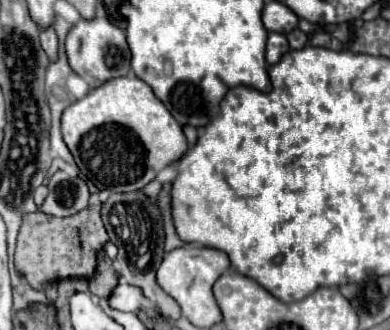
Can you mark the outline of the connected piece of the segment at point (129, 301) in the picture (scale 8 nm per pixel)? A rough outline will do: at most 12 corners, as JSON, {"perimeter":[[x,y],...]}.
{"perimeter":[[122,283],[106,303],[118,311],[138,311],[142,291]]}

